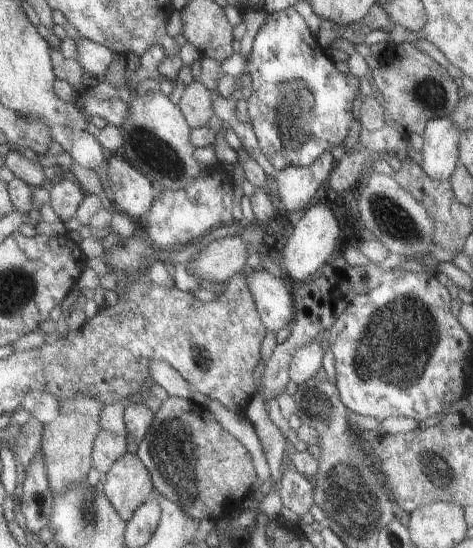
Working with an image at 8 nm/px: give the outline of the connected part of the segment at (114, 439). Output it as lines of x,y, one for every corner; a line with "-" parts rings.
103,429
95,443
94,466
99,472
109,474
114,465
128,454
128,437

